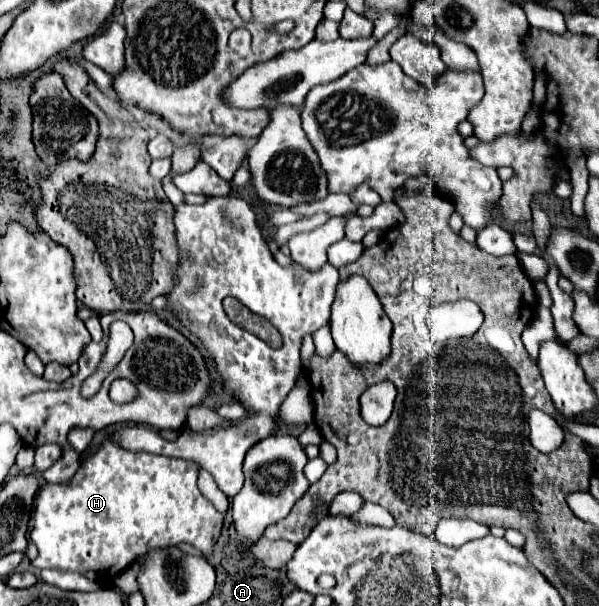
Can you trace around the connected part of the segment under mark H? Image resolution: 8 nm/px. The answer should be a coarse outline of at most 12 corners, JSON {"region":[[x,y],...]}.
{"region":[[104,438],[42,486],[40,570],[110,586],[148,550],[210,554],[194,460]]}

